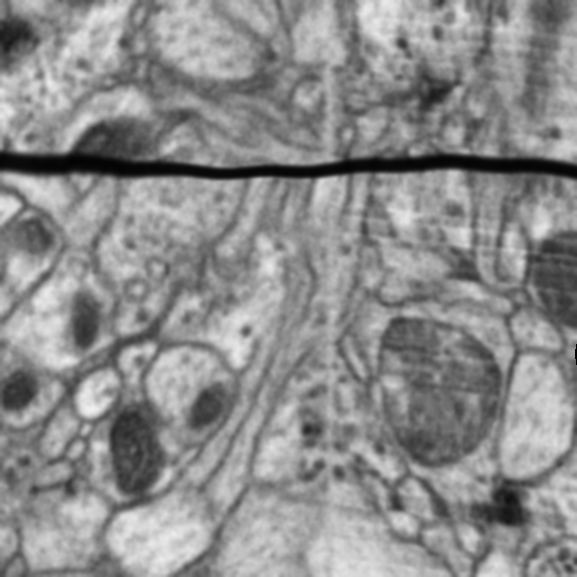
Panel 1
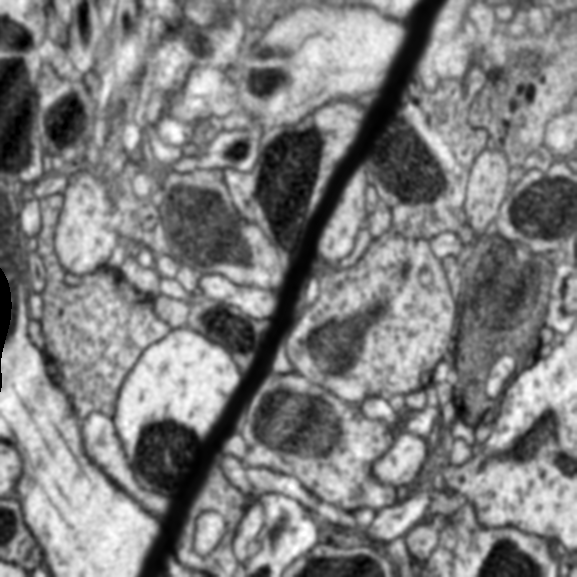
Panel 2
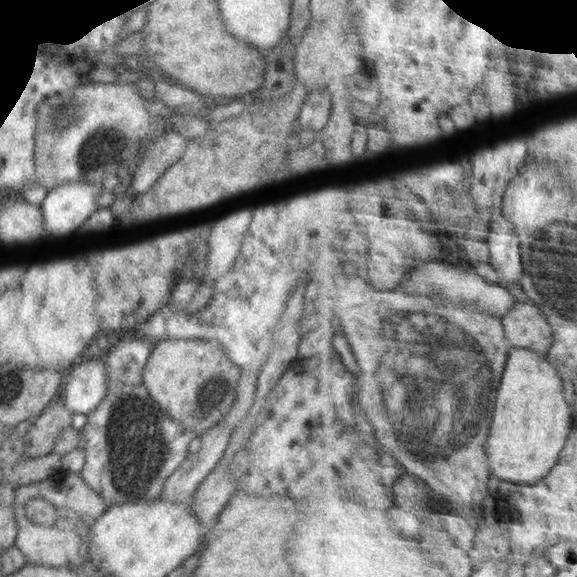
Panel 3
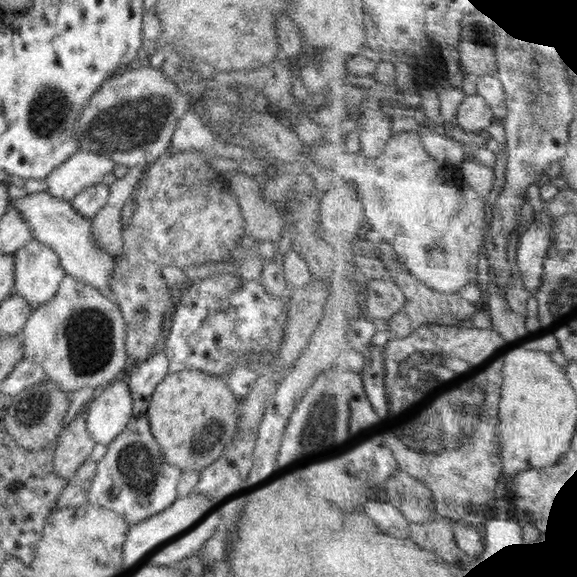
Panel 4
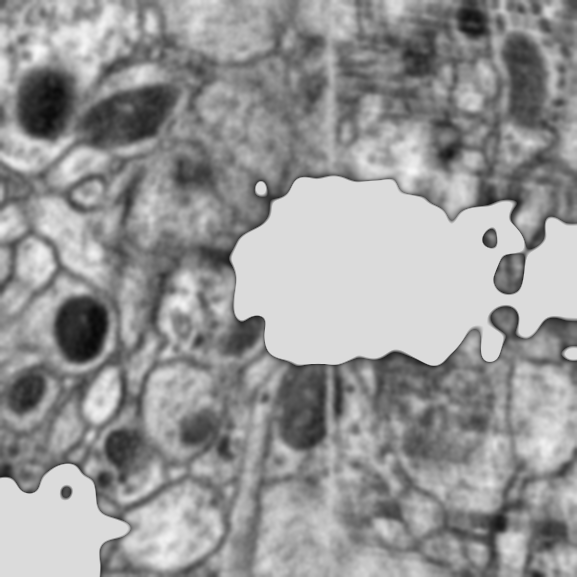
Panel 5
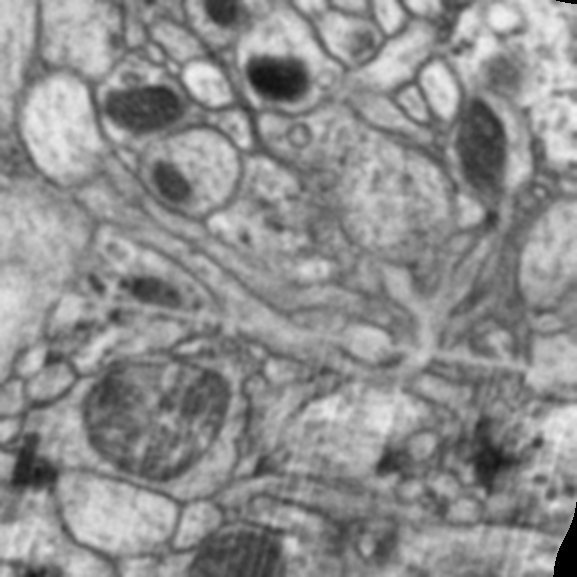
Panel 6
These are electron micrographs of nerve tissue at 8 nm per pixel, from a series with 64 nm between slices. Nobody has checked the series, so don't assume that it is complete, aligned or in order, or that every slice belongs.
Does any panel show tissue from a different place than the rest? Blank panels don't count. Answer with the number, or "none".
2

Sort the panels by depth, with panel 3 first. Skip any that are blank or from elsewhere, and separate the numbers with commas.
3, 1, 6, 4, 5

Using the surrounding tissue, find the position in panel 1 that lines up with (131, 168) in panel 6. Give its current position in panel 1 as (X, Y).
(194, 455)

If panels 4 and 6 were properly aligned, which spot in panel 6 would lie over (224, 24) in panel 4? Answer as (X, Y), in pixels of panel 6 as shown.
(563, 264)

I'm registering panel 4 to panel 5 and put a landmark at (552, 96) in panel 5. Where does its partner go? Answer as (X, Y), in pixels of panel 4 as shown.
(563, 114)

